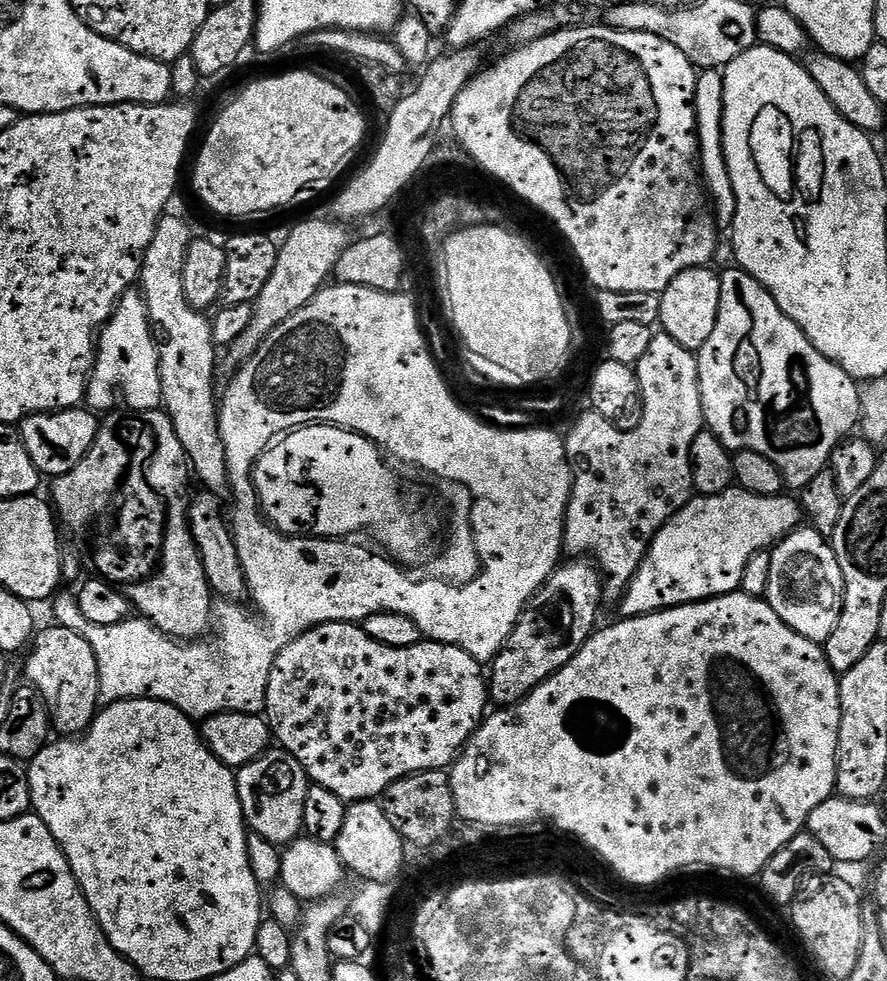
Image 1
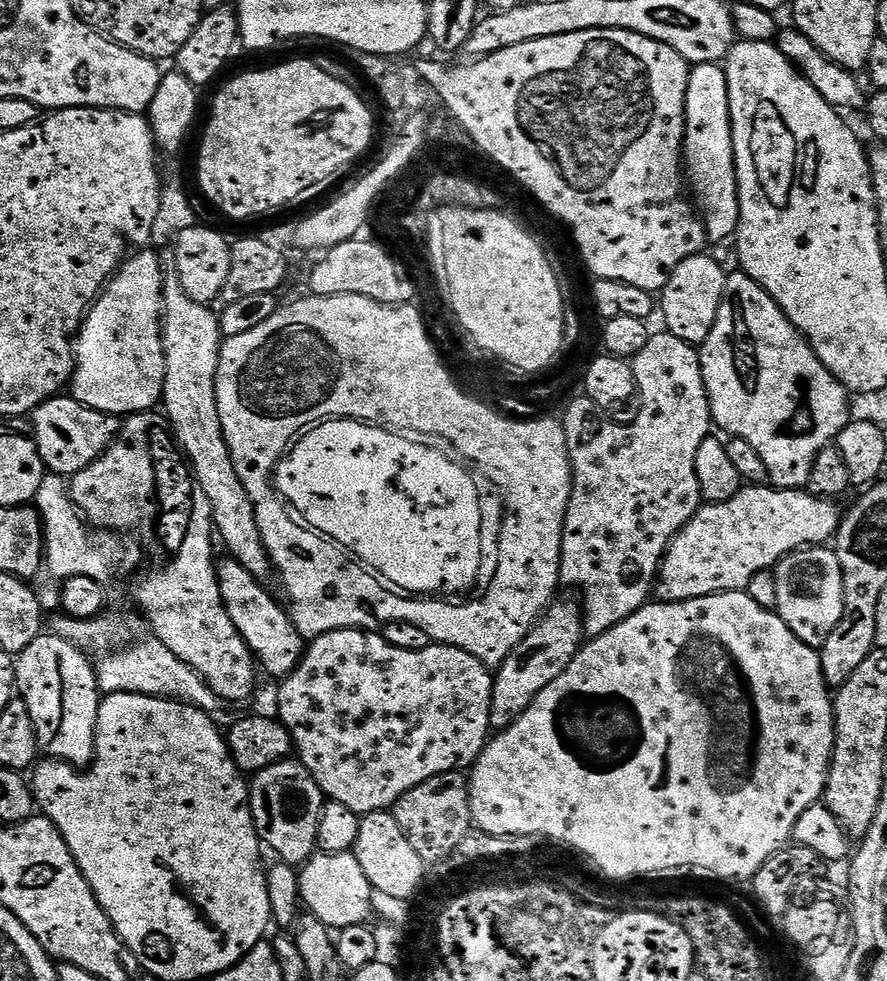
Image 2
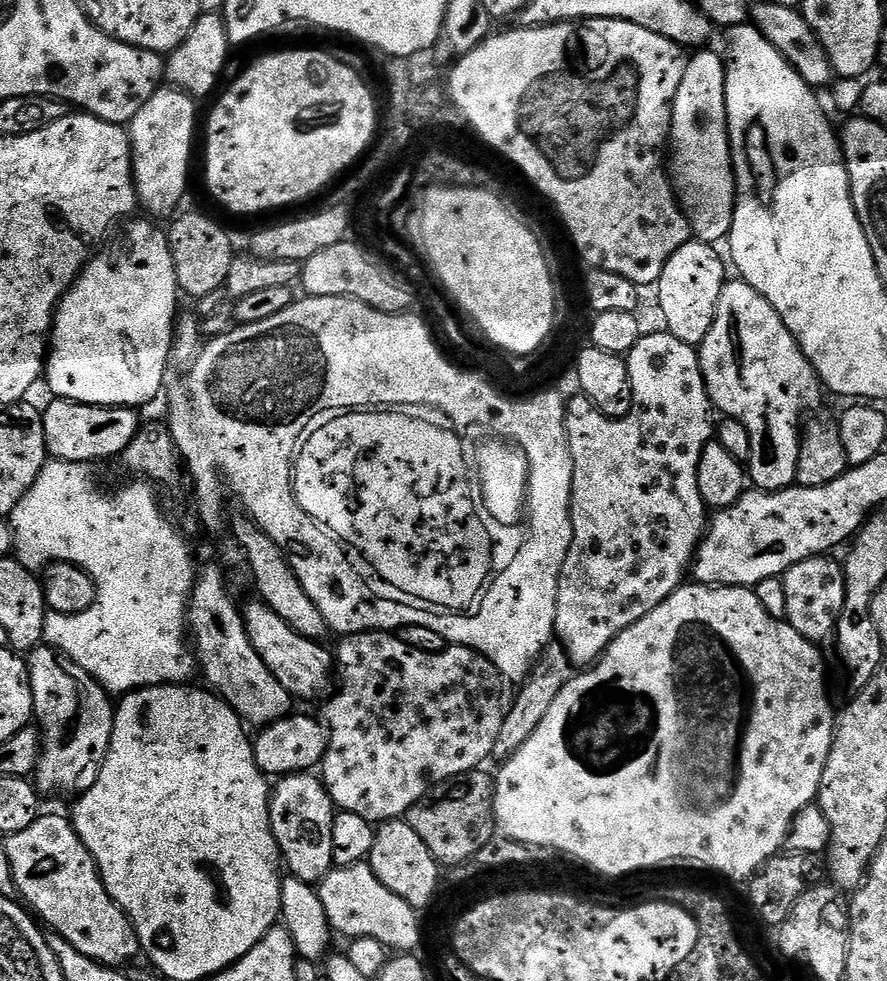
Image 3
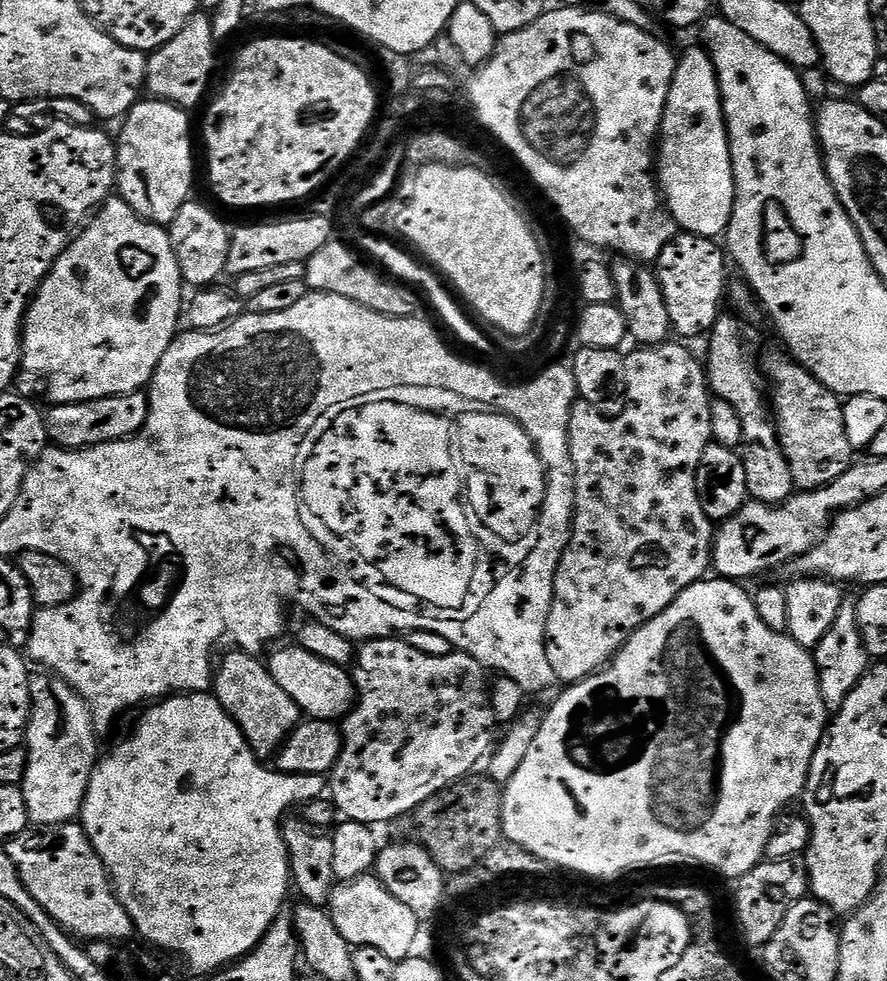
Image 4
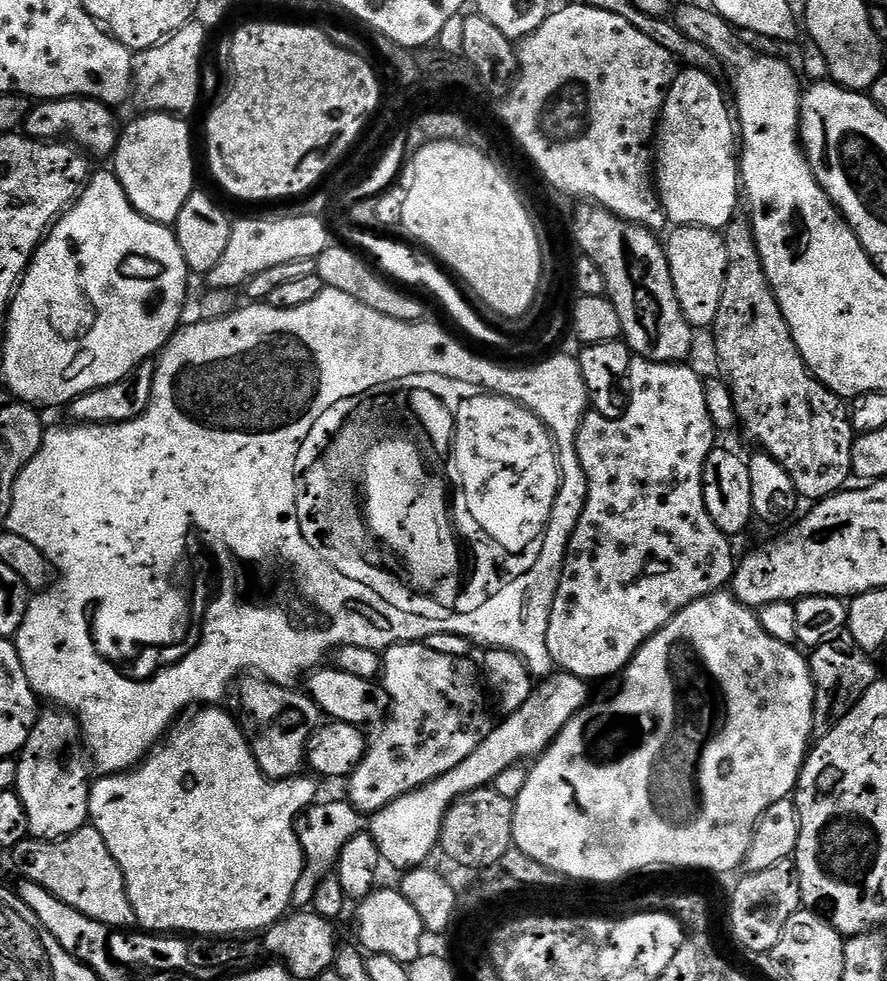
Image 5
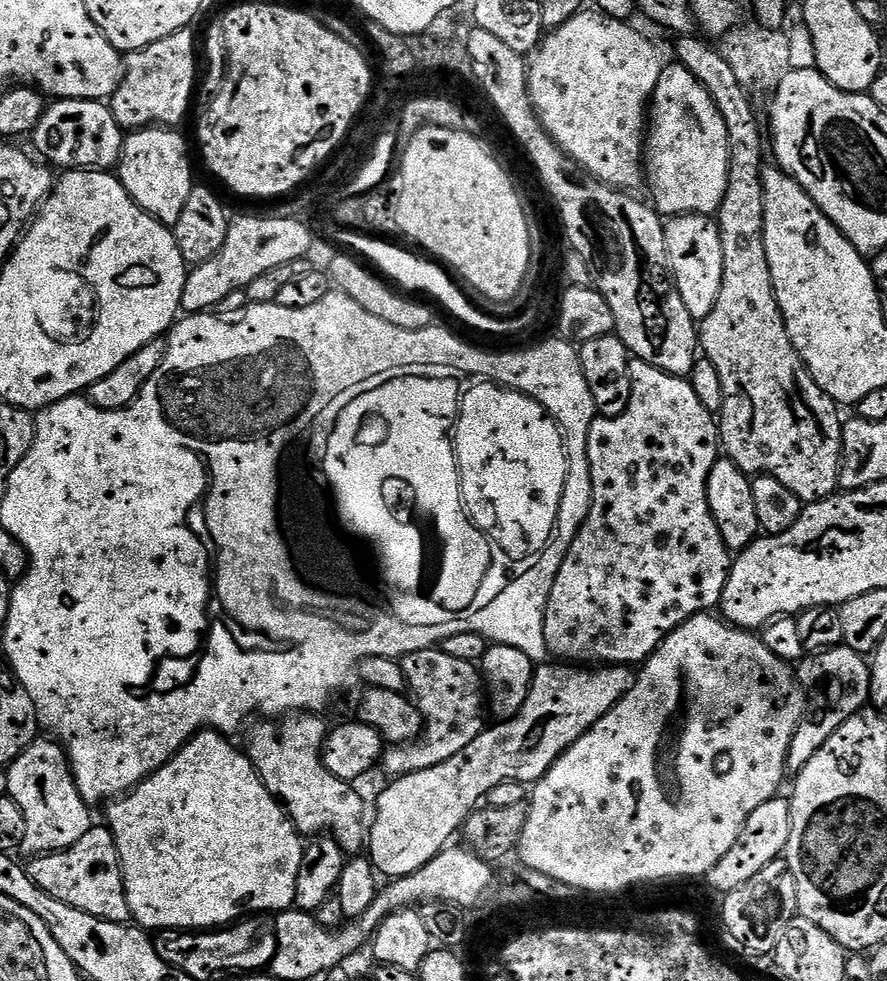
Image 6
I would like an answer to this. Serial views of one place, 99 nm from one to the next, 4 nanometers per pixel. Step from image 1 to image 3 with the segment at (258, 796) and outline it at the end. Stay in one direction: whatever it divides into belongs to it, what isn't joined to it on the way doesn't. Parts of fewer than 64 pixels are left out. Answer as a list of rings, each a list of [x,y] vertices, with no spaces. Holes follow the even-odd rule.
[[[306,772],[289,774],[281,777],[273,785],[269,795],[268,819],[275,847],[278,852],[280,850],[289,869],[288,872],[300,881],[316,884],[323,880],[325,874],[330,872],[334,866],[333,824],[336,807],[325,790],[323,781],[319,777],[313,779],[310,776],[312,775]]]

